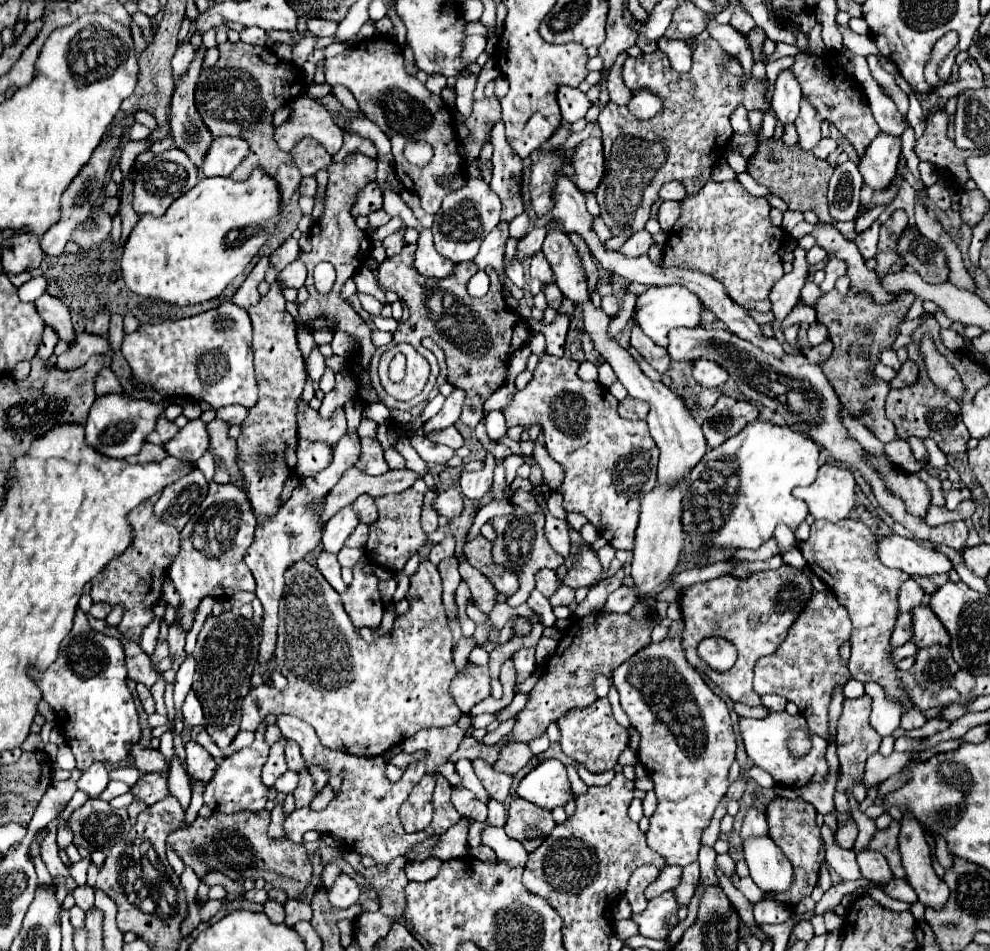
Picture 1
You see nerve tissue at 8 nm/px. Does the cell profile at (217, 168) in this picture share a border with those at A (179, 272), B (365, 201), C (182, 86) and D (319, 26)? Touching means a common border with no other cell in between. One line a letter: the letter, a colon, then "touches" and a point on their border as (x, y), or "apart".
A: touches (215, 176)
B: apart
C: touches (207, 151)
D: apart

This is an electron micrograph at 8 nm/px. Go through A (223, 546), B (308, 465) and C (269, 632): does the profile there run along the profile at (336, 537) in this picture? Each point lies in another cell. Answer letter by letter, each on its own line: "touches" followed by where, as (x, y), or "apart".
A: apart
B: apart
C: touches (322, 533)

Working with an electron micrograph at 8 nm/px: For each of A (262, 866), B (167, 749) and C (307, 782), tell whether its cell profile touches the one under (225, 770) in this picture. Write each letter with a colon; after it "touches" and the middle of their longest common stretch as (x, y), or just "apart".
A: touches (239, 812)
B: apart
C: apart

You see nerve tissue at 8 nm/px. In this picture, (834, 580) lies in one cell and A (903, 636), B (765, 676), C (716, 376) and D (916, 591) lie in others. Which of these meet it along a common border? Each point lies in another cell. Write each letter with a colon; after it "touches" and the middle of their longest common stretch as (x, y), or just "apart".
A: touches (893, 631)
B: touches (846, 609)
C: apart
D: touches (898, 594)

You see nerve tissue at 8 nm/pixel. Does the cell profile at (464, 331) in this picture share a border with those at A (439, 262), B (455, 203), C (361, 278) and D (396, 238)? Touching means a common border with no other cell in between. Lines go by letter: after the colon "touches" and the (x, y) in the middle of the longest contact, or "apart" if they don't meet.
A: touches (423, 274)
B: touches (464, 261)
C: touches (377, 279)
D: touches (398, 252)

